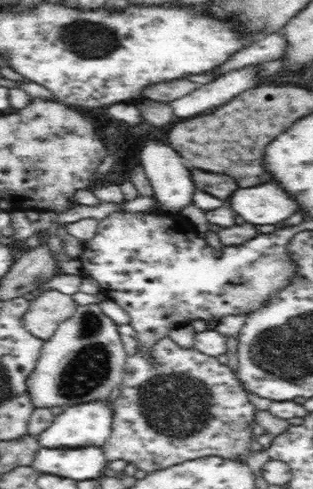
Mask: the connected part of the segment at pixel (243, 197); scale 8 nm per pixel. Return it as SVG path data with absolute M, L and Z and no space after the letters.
M274 184L236 187L223 205L250 224L276 224L296 212L296 204Z

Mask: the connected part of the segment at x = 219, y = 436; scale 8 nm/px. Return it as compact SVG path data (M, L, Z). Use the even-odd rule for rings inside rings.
M118 325L117 331L125 350L125 368L123 369L123 379L119 386L119 394L113 402L110 401L113 413L111 431L109 437L101 446L102 450L106 450L104 455L107 462L122 458L122 460L134 462L134 464L138 464L138 468L142 468L142 470L152 473L152 470L157 471L169 466L174 466L174 464L180 464L181 462L204 457L222 457L230 460L243 460L248 456L250 453L250 430L248 430L248 422L252 422L252 418L254 418L254 416L252 416L252 414L254 414L254 406L248 402L246 392L242 390L240 382L234 378L234 374L230 372L230 368L218 364L216 357L208 356L195 347L192 347L191 349L178 347L169 337L164 337L156 343L155 347L151 350L151 355L144 355L144 353L138 349L137 337L132 325Z

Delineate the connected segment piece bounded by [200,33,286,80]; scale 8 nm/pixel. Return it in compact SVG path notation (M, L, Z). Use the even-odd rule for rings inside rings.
M278 33L270 35L263 34L261 38L258 38L258 42L254 42L247 49L242 49L240 52L233 54L224 65L218 69L214 69L213 74L200 74L200 77L205 77L205 80L213 80L215 77L236 70L254 67L266 61L278 60L282 56L284 48L286 48L284 36Z

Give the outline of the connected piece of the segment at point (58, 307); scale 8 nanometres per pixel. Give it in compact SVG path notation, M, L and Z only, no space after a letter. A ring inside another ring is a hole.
M57 290L42 291L29 301L29 309L23 317L24 325L30 333L45 341L61 322L74 315L76 307L72 296Z

